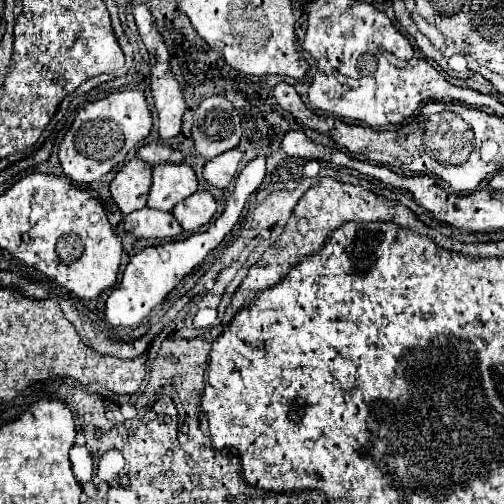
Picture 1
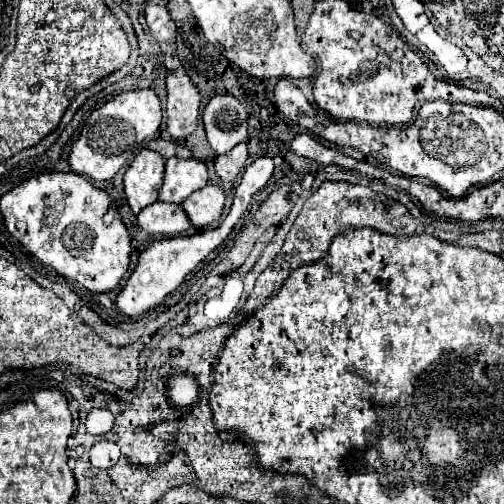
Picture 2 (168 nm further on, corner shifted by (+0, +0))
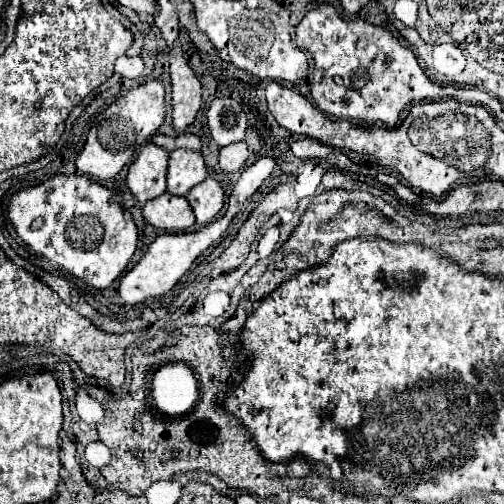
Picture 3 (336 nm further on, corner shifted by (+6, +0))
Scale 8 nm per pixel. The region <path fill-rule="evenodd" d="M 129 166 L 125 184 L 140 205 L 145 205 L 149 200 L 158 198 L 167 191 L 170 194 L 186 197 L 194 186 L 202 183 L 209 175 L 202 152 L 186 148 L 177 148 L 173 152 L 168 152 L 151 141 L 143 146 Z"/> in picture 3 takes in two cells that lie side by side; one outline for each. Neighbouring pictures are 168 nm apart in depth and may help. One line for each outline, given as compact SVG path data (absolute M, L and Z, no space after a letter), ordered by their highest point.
M151 141L129 163L125 184L140 205L167 192L168 163L169 152Z
M177 148L169 152L167 191L186 197L190 190L206 180L209 173L202 152Z

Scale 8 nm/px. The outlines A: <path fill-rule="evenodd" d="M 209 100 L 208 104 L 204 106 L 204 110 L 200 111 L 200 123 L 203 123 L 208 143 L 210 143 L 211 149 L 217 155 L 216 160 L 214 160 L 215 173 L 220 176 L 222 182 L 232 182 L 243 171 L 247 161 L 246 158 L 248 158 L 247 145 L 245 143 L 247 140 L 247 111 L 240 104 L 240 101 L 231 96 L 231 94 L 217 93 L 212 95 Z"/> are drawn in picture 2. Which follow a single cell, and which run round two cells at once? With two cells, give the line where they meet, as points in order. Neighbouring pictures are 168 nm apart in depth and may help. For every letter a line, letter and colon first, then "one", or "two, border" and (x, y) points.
A: two, border (244, 143), (238, 143), (228, 151), (217, 155)

